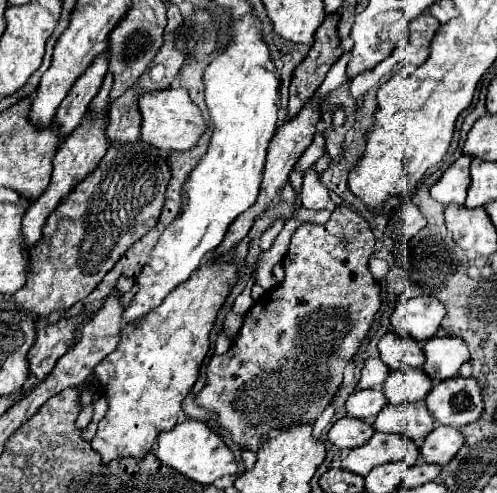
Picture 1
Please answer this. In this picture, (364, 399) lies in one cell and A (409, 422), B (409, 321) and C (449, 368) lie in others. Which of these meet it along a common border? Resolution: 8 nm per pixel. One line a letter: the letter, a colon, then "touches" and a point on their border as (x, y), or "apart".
A: touches (379, 412)
B: apart
C: apart

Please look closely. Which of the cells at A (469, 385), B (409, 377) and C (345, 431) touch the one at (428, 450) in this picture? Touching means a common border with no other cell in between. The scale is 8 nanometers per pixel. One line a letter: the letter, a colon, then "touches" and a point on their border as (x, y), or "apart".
A: touches (449, 426)
B: apart
C: apart

